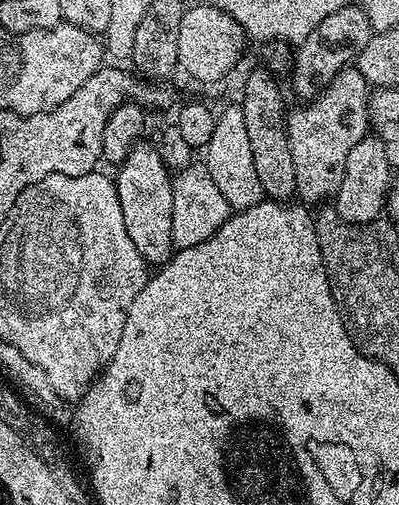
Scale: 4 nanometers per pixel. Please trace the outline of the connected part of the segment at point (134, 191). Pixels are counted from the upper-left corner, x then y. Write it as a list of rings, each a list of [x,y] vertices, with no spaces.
[[[145,145],[134,146],[125,161],[120,163],[118,170],[121,171],[115,174],[115,181],[117,183],[117,195],[119,196],[119,208],[123,208],[123,224],[127,224],[127,236],[131,236],[135,248],[139,248],[139,252],[150,267],[160,268],[175,253],[173,237],[171,236],[171,188],[173,187],[173,179],[170,169],[165,166],[161,158],[160,149],[156,145]]]

